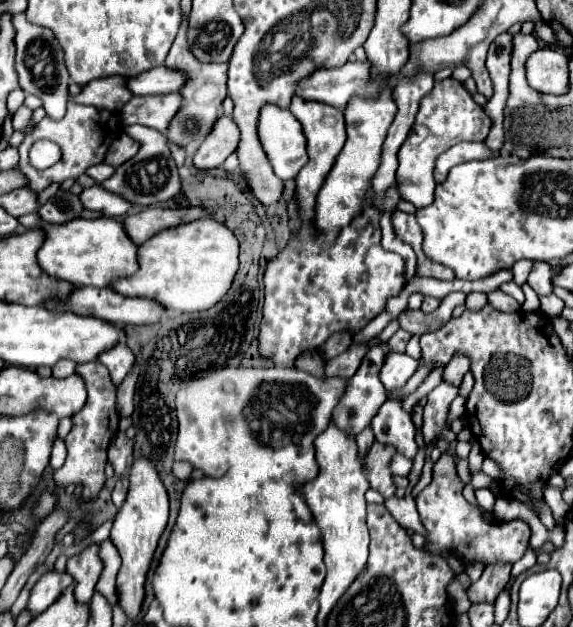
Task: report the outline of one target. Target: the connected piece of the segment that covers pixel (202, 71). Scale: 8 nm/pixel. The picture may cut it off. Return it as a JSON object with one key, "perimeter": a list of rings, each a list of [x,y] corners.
{"perimeter":[[[187,18],[183,20],[179,34],[177,34],[177,38],[167,54],[167,60],[165,60],[167,68],[179,70],[185,74],[185,84],[179,90],[179,94],[183,98],[183,106],[179,108],[175,118],[169,122],[167,138],[169,138],[169,142],[173,142],[189,152],[191,148],[197,148],[203,142],[203,138],[213,130],[213,124],[219,116],[217,110],[223,104],[223,100],[227,98],[228,63],[195,62],[195,58],[191,58],[191,52],[187,50],[185,32],[187,32]]]}

